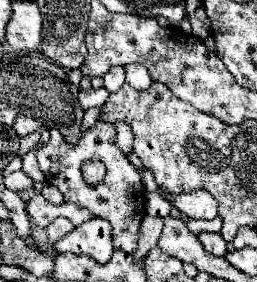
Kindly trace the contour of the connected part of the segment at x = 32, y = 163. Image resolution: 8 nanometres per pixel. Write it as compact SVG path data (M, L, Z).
M36 148L36 150L31 150L24 157L22 171L25 174L27 174L30 178L32 178L35 182L45 184L46 183L45 176L37 164L36 158L37 150L39 150L39 148Z

